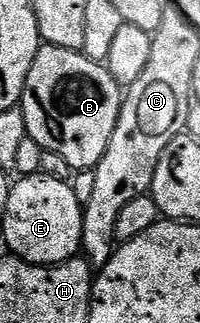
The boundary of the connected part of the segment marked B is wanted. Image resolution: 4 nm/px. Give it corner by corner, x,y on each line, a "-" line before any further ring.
43,43
28,70
20,107
26,123
26,135
35,140
43,152
64,158
67,169
97,168
112,130
120,118
124,99
123,89
112,78
105,63
60,46

